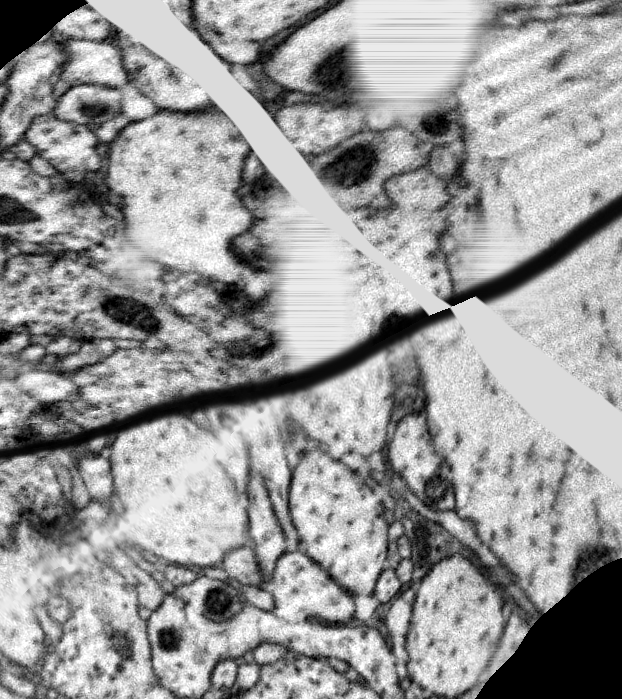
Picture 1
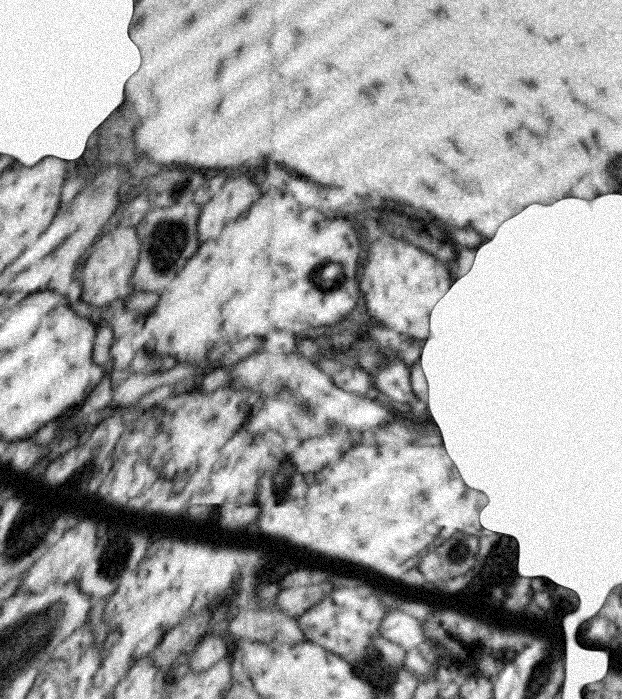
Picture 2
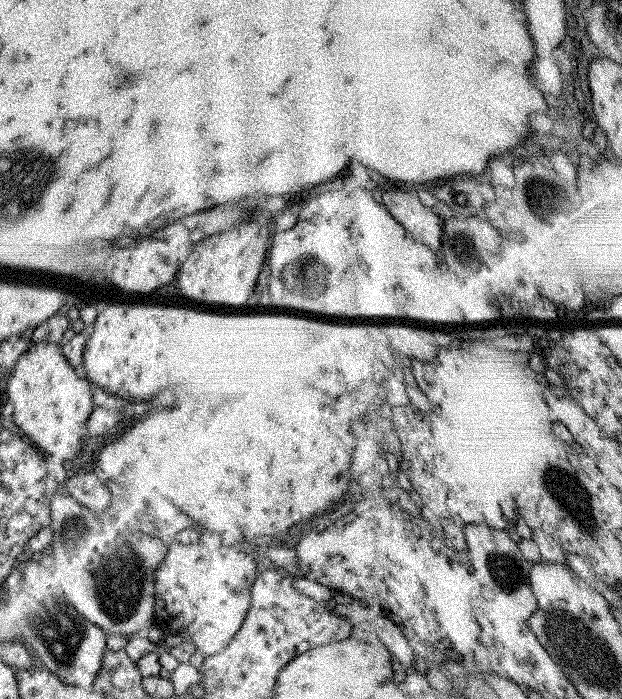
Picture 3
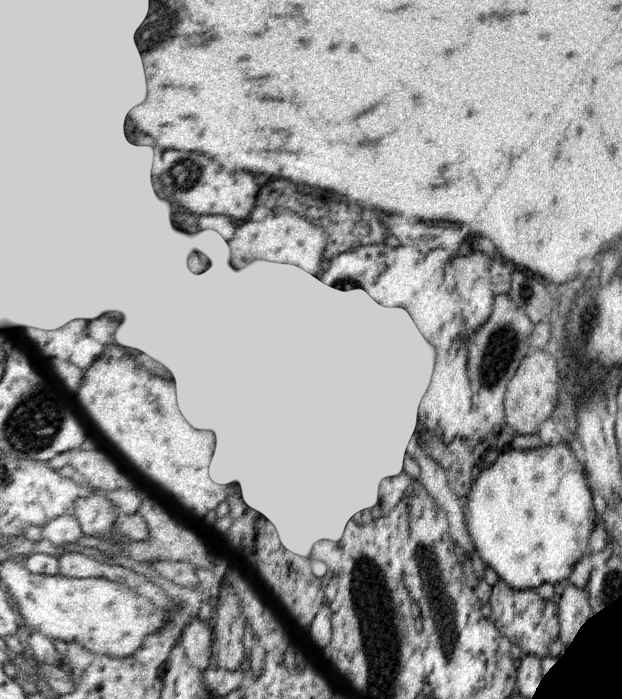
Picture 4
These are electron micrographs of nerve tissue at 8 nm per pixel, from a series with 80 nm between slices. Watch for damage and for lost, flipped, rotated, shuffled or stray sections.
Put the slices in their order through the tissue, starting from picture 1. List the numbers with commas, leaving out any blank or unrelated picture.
1, 4, 2, 3

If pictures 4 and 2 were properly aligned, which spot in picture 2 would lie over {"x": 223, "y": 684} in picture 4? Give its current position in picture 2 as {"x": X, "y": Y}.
{"x": 175, "y": 663}

